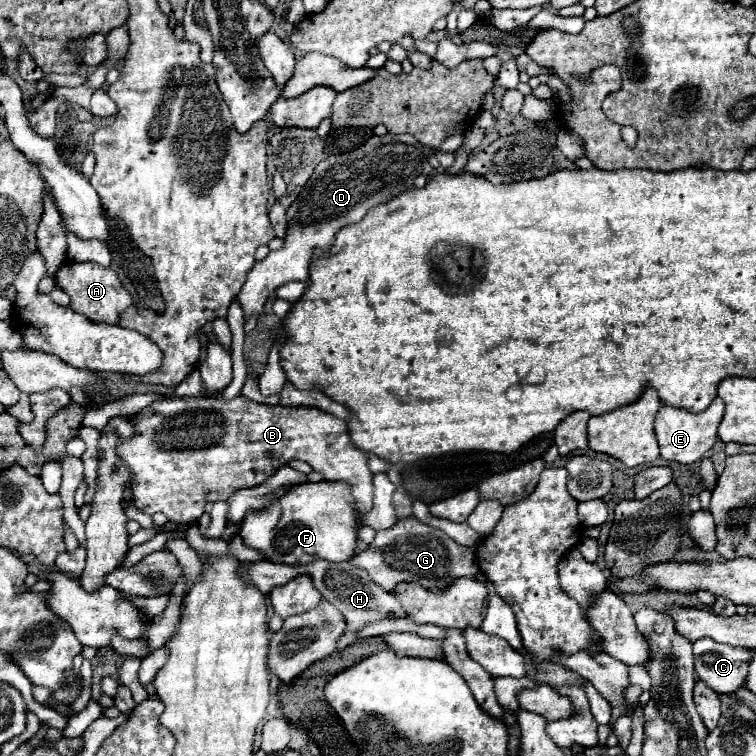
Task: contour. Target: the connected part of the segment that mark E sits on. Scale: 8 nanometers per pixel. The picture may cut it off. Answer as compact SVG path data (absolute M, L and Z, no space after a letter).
M714 400L704 412L698 412L698 414L682 408L660 406L660 412L656 414L656 420L654 420L654 432L660 444L660 458L670 462L680 462L680 464L692 464L696 460L702 460L704 454L714 446L718 438L718 424L722 416L724 416L722 400Z

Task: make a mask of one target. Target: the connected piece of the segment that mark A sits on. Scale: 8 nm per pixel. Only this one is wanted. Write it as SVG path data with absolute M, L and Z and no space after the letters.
M66 260L56 276L56 286L64 290L70 296L70 308L78 314L84 314L92 322L106 322L106 324L118 324L120 316L132 306L132 298L126 292L126 288L120 284L116 272L112 268L102 268L94 262L74 262Z

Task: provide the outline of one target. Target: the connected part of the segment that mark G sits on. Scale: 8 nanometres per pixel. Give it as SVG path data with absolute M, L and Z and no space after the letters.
M404 518L392 528L376 532L372 544L366 550L356 552L350 564L364 568L368 576L372 576L372 580L384 590L392 590L396 582L420 582L424 588L432 592L440 592L456 578L460 576L474 578L480 572L480 566L476 564L474 548L456 544L442 530L426 526L416 518Z

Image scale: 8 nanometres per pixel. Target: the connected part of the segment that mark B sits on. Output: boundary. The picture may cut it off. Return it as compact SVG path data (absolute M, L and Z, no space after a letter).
M162 396L138 414L132 414L132 420L136 420L136 436L120 440L120 444L116 446L116 454L132 472L134 506L144 514L152 516L156 512L162 512L164 516L168 516L168 520L194 522L204 514L206 502L226 500L238 488L262 484L270 474L274 474L276 468L284 466L292 458L308 462L330 482L346 482L352 488L354 508L360 514L368 514L372 510L372 472L368 466L368 454L358 450L350 442L344 420L314 406L268 406L244 396L238 396L234 400Z

